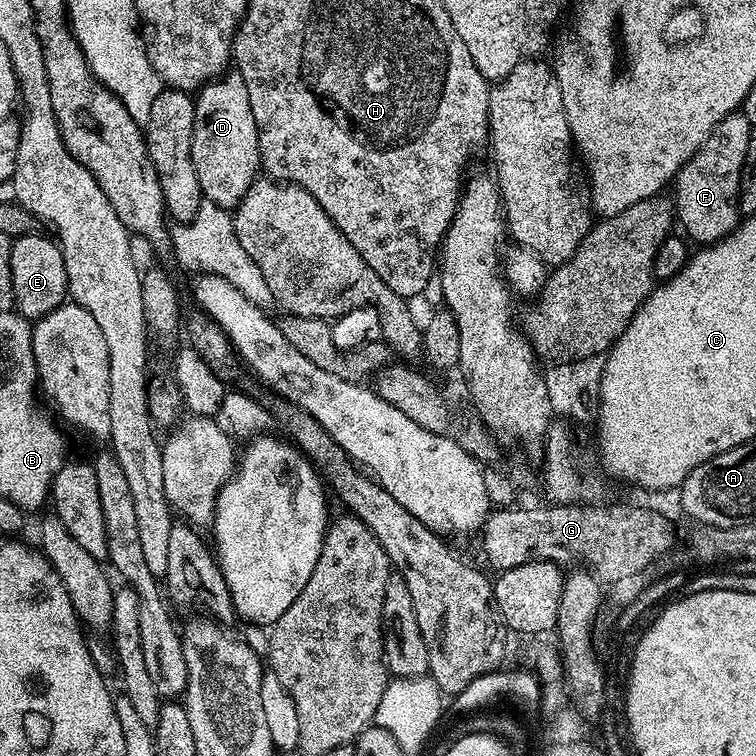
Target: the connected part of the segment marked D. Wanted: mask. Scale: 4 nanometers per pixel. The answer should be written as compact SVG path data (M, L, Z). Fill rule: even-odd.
M225 71L224 75L208 81L195 93L194 103L194 138L190 142L190 154L198 174L198 186L205 200L234 210L242 202L246 190L250 190L252 183L258 179L262 168L258 126L254 122L254 110L250 110L246 82L240 72Z

